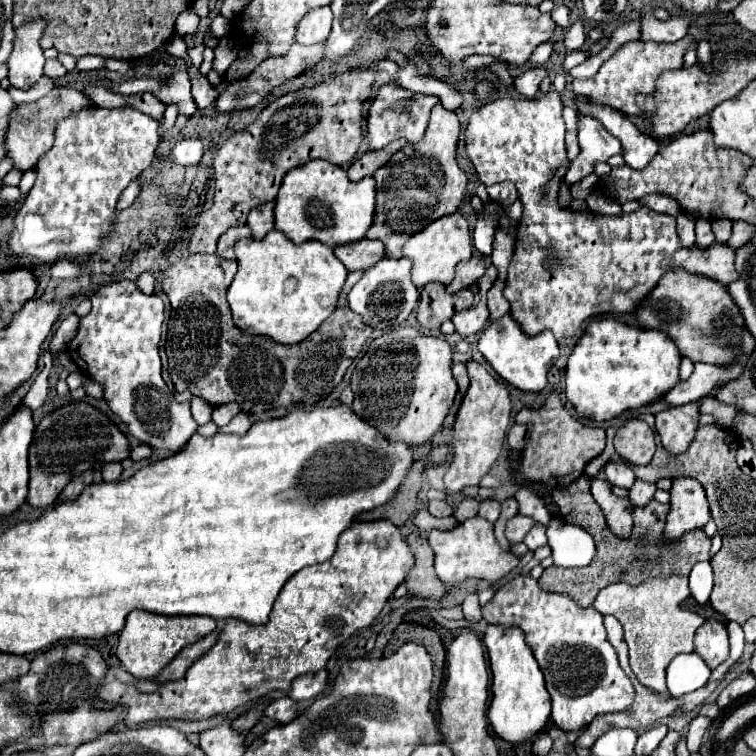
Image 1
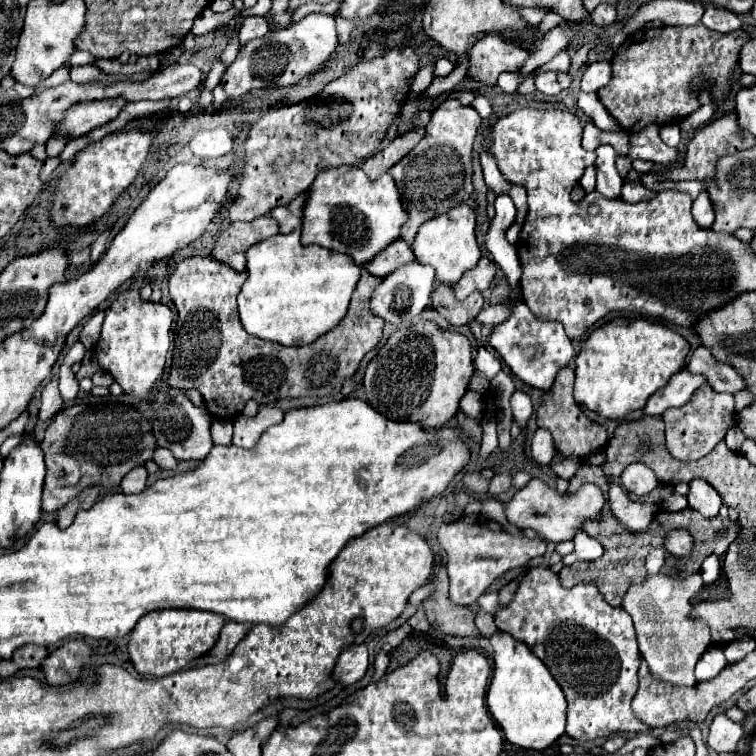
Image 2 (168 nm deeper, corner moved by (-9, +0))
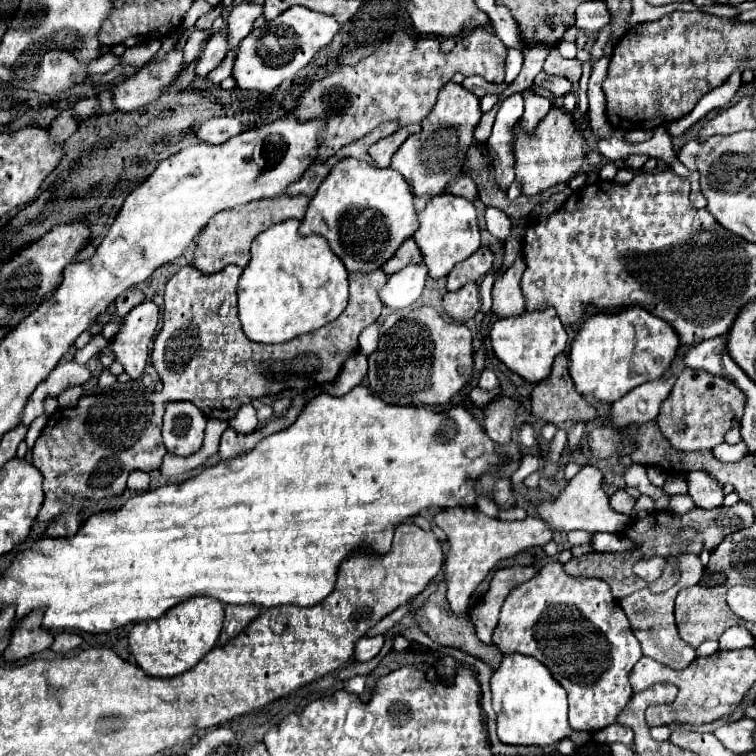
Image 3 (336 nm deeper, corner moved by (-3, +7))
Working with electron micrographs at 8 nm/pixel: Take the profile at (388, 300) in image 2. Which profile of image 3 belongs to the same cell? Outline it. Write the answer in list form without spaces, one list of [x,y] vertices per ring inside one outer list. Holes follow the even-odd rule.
[[[416,263],[408,265],[402,271],[388,277],[384,287],[380,289],[380,301],[390,309],[406,309],[412,307],[426,283],[426,265]]]

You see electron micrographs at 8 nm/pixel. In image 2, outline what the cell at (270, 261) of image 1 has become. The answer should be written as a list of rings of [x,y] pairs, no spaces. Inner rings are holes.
[[[296,228],[290,234],[276,234],[268,240],[262,240],[246,252],[248,280],[238,294],[238,312],[248,334],[268,342],[278,342],[282,346],[306,346],[340,324],[348,312],[350,296],[360,278],[360,268],[344,254],[322,250],[324,254],[318,256],[312,250],[314,248],[300,244],[300,228]]]

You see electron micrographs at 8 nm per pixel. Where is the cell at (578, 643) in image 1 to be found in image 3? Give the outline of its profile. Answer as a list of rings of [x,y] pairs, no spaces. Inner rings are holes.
[[[558,561],[544,565],[530,581],[518,585],[504,601],[500,621],[494,629],[492,641],[502,653],[522,653],[538,659],[546,665],[552,677],[568,693],[568,721],[574,731],[596,733],[612,723],[622,713],[632,697],[632,687],[628,683],[628,673],[642,657],[642,649],[630,623],[620,609],[618,601],[612,597],[608,583],[592,577],[570,577],[564,573]]]

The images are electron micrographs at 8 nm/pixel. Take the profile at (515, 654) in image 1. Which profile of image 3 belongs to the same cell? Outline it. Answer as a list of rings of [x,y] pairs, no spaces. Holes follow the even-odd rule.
[[[504,653],[502,663],[490,677],[492,707],[498,711],[498,737],[512,745],[552,745],[564,737],[576,745],[584,745],[590,733],[576,733],[568,725],[568,703],[562,685],[534,657],[520,653]]]

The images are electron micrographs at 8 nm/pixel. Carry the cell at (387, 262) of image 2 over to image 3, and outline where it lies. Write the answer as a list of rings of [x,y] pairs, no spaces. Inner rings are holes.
[[[408,239],[408,241],[404,241],[404,243],[400,245],[400,249],[382,265],[382,271],[384,271],[386,275],[392,275],[392,273],[404,269],[404,267],[410,265],[410,263],[420,263],[420,261],[422,261],[420,249],[416,249],[416,243],[414,243],[412,239]]]

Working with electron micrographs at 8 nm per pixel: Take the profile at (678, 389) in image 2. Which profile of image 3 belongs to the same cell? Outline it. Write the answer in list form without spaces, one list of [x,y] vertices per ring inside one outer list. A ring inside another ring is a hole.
[[[666,377],[638,385],[636,389],[632,389],[632,393],[628,393],[626,397],[622,397],[612,405],[612,415],[610,415],[612,423],[616,427],[622,427],[622,425],[646,423],[654,419],[658,415],[660,403],[668,397],[674,383],[676,377]]]

